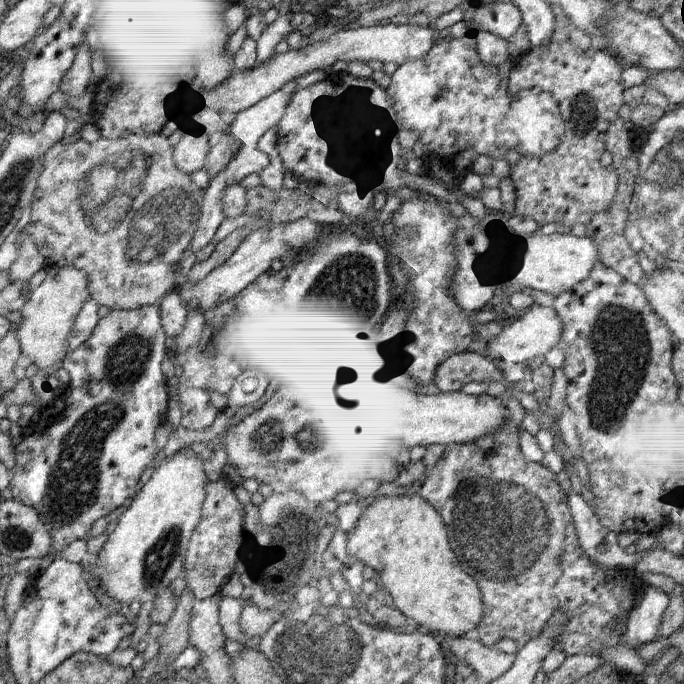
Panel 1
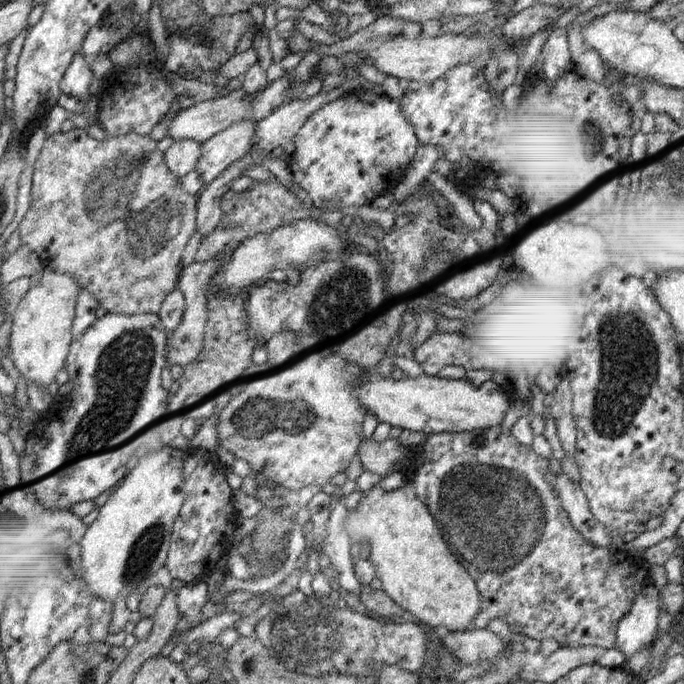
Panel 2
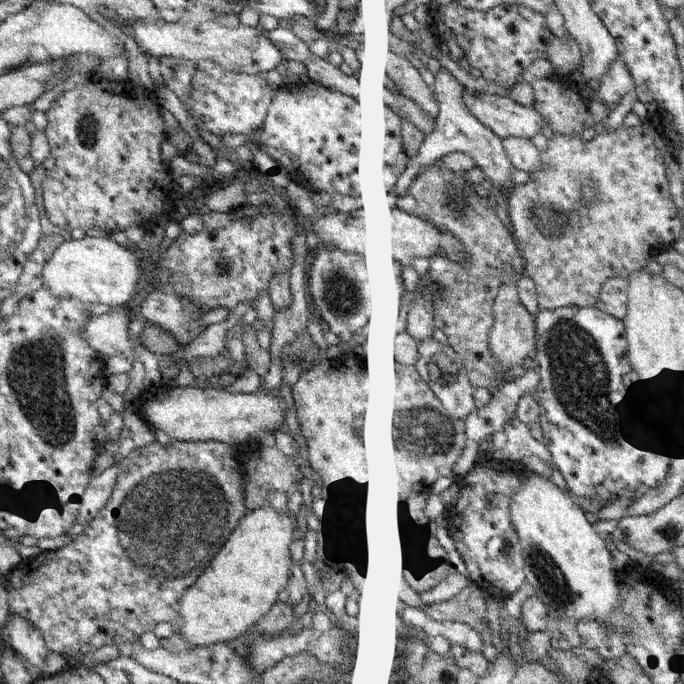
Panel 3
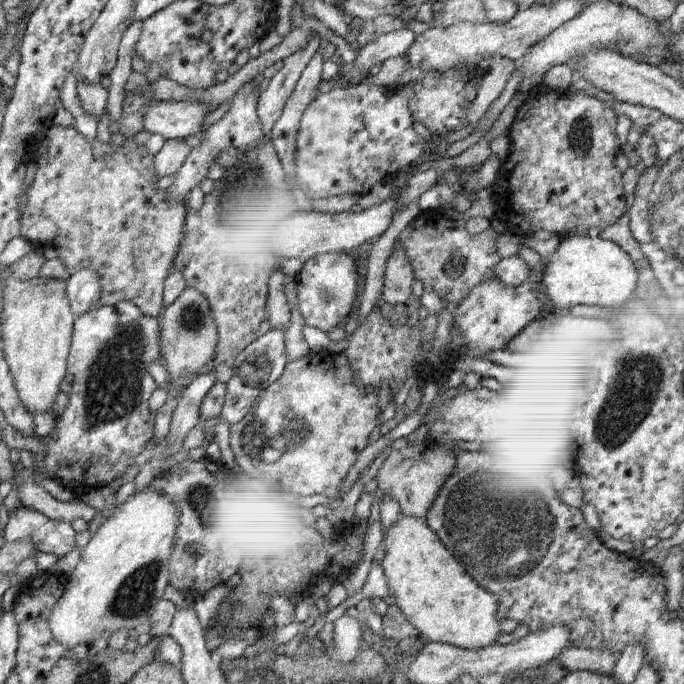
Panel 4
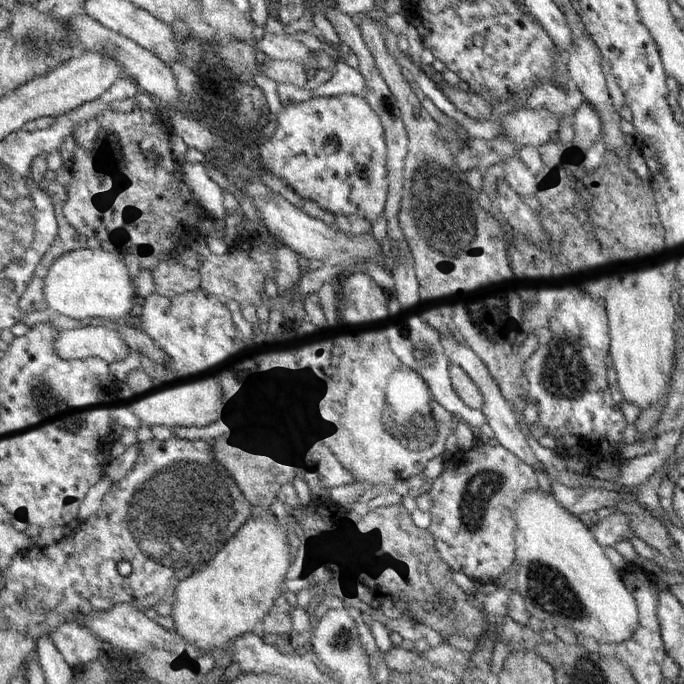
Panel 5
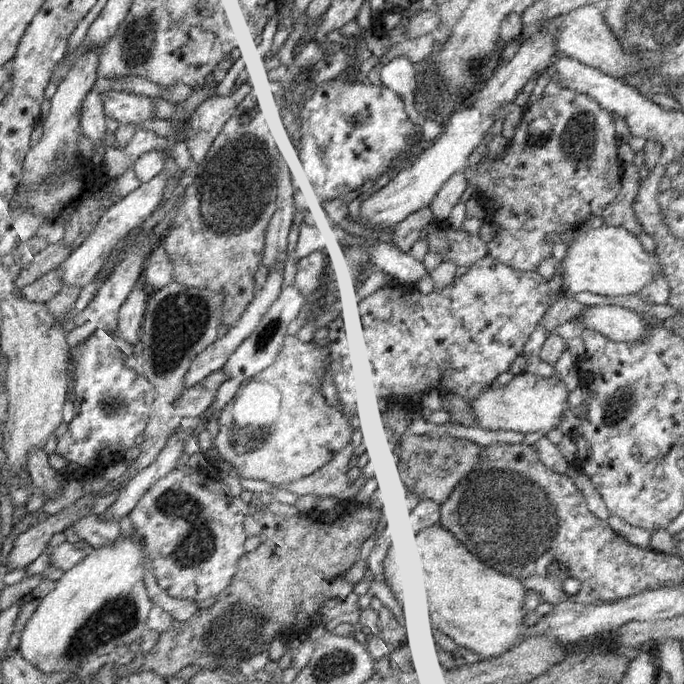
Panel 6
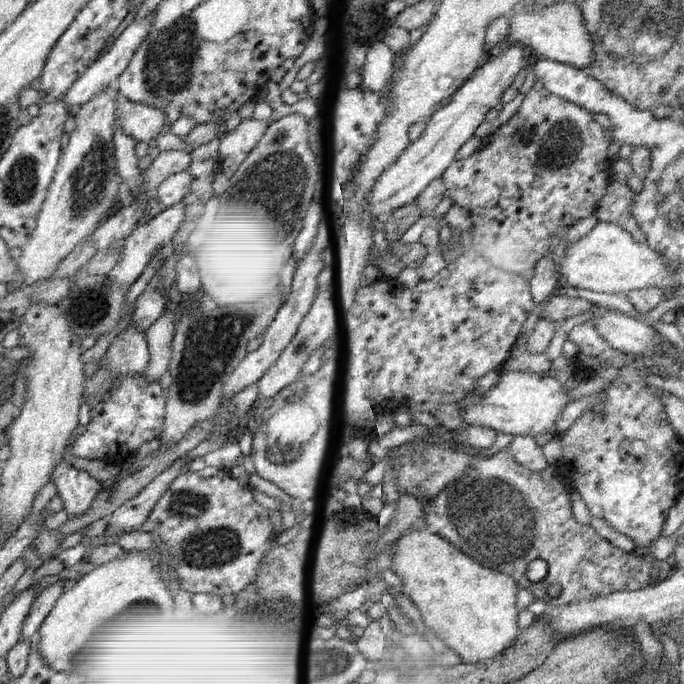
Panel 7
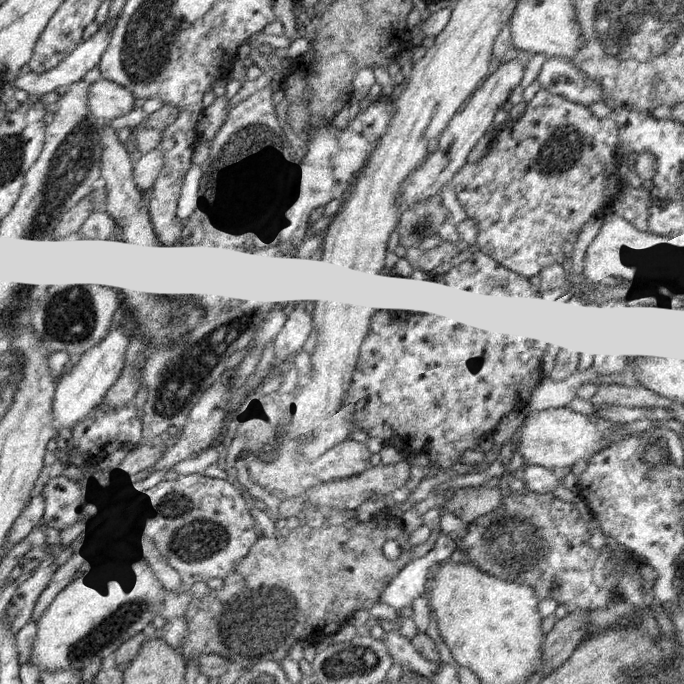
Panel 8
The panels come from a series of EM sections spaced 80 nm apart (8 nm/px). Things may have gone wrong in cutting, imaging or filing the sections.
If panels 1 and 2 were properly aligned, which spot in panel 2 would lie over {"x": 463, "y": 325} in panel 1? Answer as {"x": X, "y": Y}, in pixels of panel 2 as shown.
{"x": 448, "y": 302}

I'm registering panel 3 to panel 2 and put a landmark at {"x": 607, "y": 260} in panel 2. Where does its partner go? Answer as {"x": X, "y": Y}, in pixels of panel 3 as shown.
{"x": 57, "y": 275}

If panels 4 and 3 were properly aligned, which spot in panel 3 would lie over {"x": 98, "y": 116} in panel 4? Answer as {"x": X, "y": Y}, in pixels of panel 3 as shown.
{"x": 598, "y": 116}

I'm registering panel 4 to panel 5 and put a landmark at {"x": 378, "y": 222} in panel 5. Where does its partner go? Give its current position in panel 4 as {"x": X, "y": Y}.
{"x": 309, "y": 207}

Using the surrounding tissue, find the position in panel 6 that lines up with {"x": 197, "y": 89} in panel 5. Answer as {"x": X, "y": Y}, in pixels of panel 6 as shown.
{"x": 490, "y": 67}

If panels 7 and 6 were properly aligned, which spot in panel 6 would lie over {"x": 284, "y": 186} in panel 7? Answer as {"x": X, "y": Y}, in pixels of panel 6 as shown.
{"x": 255, "y": 167}

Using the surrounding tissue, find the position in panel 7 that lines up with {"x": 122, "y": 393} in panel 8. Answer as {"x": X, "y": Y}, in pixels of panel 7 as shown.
{"x": 147, "y": 381}

